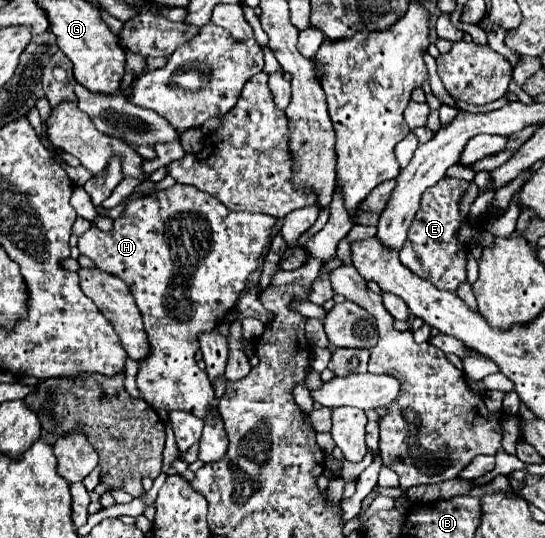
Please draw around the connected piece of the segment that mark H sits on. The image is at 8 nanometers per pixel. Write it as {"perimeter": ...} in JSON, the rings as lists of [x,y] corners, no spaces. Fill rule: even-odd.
{"perimeter":[[[172,185],[164,191],[142,195],[130,201],[120,217],[114,219],[112,231],[100,231],[94,225],[80,235],[80,253],[90,257],[98,269],[120,277],[130,293],[134,293],[136,305],[144,319],[144,329],[150,341],[150,355],[144,363],[140,363],[140,371],[136,377],[138,389],[154,409],[166,407],[166,411],[182,409],[196,413],[196,417],[204,419],[208,405],[214,401],[212,383],[196,365],[196,351],[200,331],[212,331],[218,327],[226,315],[234,309],[242,289],[244,279],[256,269],[258,257],[264,247],[268,247],[268,231],[276,219],[262,213],[234,213],[224,207],[216,197],[192,187],[192,185]]]}

